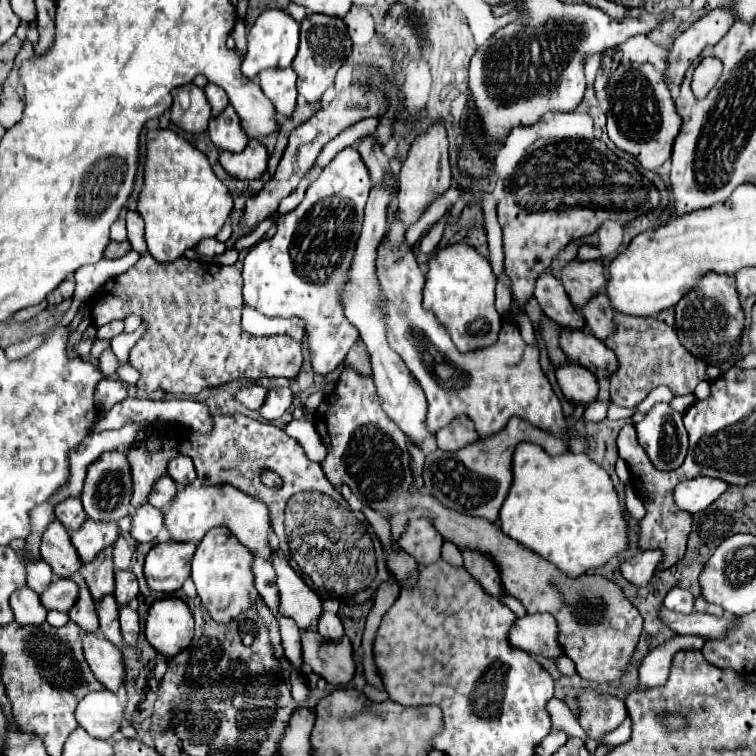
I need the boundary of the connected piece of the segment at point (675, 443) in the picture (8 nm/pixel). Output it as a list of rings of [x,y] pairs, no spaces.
[[[657,403],[649,413],[647,417],[635,425],[637,429],[637,439],[639,439],[639,445],[645,449],[645,453],[649,455],[651,463],[657,467],[657,469],[663,469],[663,471],[671,471],[671,469],[677,469],[685,455],[687,455],[687,431],[683,427],[683,421],[681,421],[681,413],[673,411],[667,403]]]

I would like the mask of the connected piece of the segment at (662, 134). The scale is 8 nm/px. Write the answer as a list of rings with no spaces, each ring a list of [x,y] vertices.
[[[619,63],[607,81],[607,103],[607,135],[619,149],[635,155],[651,171],[669,161],[681,121],[661,71],[651,63]]]

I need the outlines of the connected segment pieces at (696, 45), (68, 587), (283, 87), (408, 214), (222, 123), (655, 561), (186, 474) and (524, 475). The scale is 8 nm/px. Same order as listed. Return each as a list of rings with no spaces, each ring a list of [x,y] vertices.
[[[717,7],[695,21],[687,31],[683,31],[667,55],[667,77],[675,85],[681,85],[689,65],[701,55],[707,45],[719,43],[735,19],[737,17],[731,7]]]
[[[57,579],[41,595],[41,603],[49,611],[55,609],[67,613],[75,605],[77,597],[79,597],[79,585],[73,579]]]
[[[291,67],[287,69],[267,69],[259,73],[259,85],[263,93],[271,99],[275,105],[277,113],[291,117],[295,111],[295,99],[297,99],[297,89],[295,89],[295,71]]]
[[[439,119],[415,139],[415,145],[411,145],[407,157],[403,159],[401,173],[399,173],[399,217],[405,225],[417,223],[419,217],[429,207],[431,199],[435,199],[437,193],[445,193],[447,187],[451,185],[451,165],[449,165],[447,149],[449,143],[447,143],[445,123]]]
[[[231,105],[225,107],[225,111],[221,115],[213,117],[209,121],[209,137],[221,151],[231,151],[231,153],[243,151],[249,141],[241,129],[239,117]]]
[[[659,549],[643,551],[643,553],[623,561],[621,573],[629,583],[633,583],[637,587],[645,587],[653,579],[661,561],[663,561],[663,551],[659,551]]]
[[[177,455],[175,459],[171,459],[167,473],[179,485],[191,485],[195,481],[193,461],[191,461],[191,457],[185,457],[185,455]]]
[[[521,443],[513,455],[513,485],[501,507],[501,529],[523,547],[551,561],[559,571],[569,577],[579,577],[589,569],[603,567],[611,557],[629,547],[629,533],[623,509],[611,477],[587,453],[549,455],[543,447]]]

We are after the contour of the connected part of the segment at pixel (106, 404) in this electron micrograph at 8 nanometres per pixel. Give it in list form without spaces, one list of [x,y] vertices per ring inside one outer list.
[[[101,379],[99,387],[95,389],[95,403],[99,403],[99,407],[111,409],[115,403],[121,403],[123,399],[127,399],[127,389],[119,379]]]

